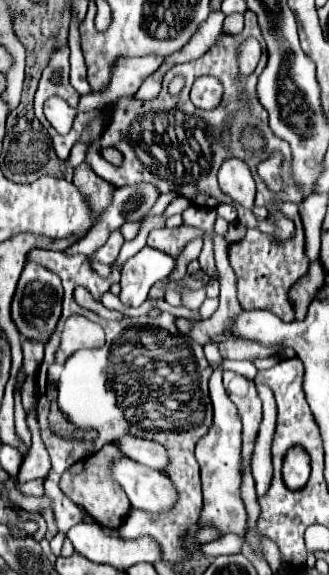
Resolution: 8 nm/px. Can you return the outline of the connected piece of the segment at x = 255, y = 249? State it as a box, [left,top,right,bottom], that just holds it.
[228,203,308,321]

